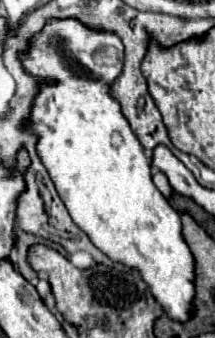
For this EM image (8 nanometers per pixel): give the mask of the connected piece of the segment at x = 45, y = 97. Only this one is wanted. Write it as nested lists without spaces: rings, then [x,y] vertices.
[[[48,18],[44,28],[30,36],[28,48],[18,52],[18,58],[22,68],[40,80],[38,94],[32,100],[28,120],[22,124],[22,128],[38,136],[36,152],[72,220],[106,256],[138,270],[164,312],[172,320],[184,322],[190,316],[194,298],[194,260],[188,244],[182,238],[178,212],[154,186],[150,160],[132,132],[126,116],[122,114],[120,104],[110,94],[112,82],[122,74],[124,68],[124,44],[120,36],[116,32],[90,28],[78,18]]]

